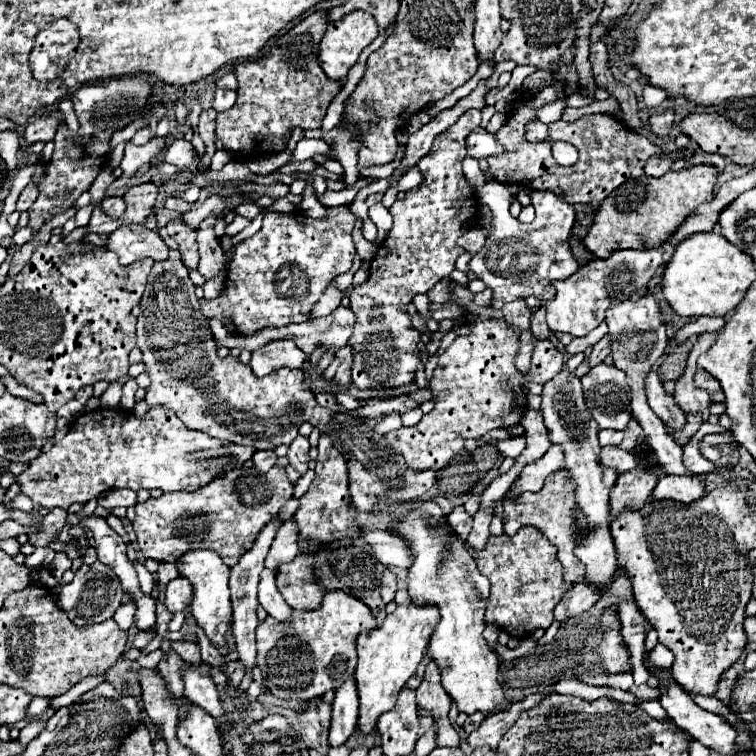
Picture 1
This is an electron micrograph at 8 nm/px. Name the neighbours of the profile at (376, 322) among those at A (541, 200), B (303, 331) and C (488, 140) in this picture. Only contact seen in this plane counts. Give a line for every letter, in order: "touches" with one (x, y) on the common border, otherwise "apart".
A: touches (477, 199)
B: touches (354, 323)
C: touches (466, 140)

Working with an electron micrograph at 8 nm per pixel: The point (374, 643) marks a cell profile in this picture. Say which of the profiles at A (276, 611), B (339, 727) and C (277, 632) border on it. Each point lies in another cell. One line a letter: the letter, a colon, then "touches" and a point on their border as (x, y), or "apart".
A: apart
B: touches (358, 702)
C: touches (356, 650)

